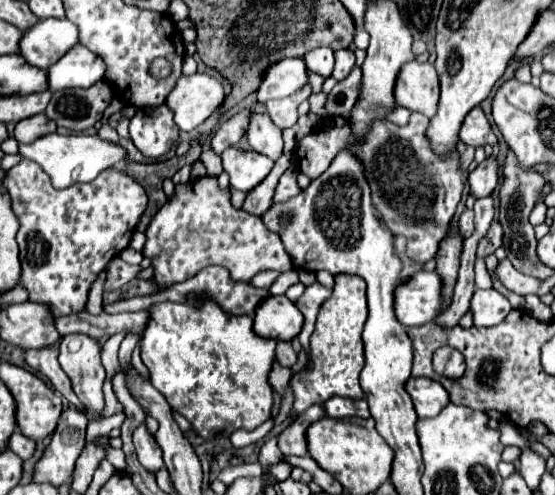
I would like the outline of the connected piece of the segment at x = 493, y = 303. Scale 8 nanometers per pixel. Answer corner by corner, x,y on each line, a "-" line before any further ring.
475,289
471,299
471,309
473,309
475,327
489,327
489,325
499,325
513,307
507,301
507,297
495,289
487,291

